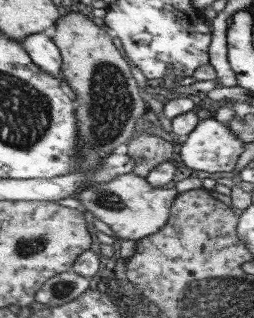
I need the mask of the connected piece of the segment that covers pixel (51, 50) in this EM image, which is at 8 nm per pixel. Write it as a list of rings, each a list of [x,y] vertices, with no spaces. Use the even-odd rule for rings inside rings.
[[[50,33],[32,34],[22,39],[19,44],[40,71],[59,79],[59,82],[62,83],[61,88],[64,88],[63,92],[69,98],[74,95],[73,91],[64,86],[65,79],[61,77],[62,72],[60,72],[61,55],[59,54],[59,49],[50,39]]]

